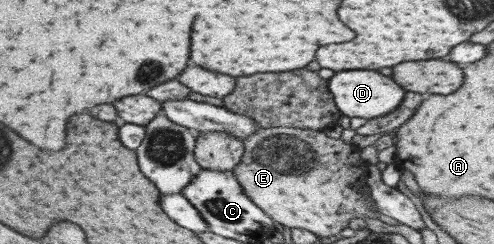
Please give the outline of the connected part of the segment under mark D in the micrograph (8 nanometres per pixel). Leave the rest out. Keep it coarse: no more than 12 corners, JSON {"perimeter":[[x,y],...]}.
{"perimeter":[[366,69],[328,82],[337,108],[372,120],[395,111],[404,89]]}

